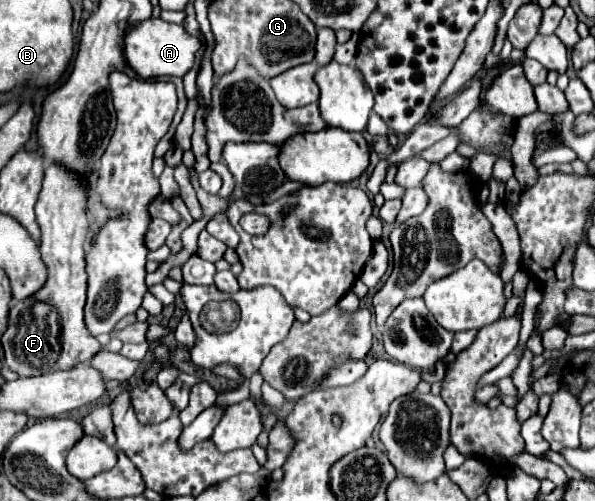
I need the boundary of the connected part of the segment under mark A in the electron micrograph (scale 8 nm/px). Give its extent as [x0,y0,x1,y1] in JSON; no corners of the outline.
[126,19,200,79]

